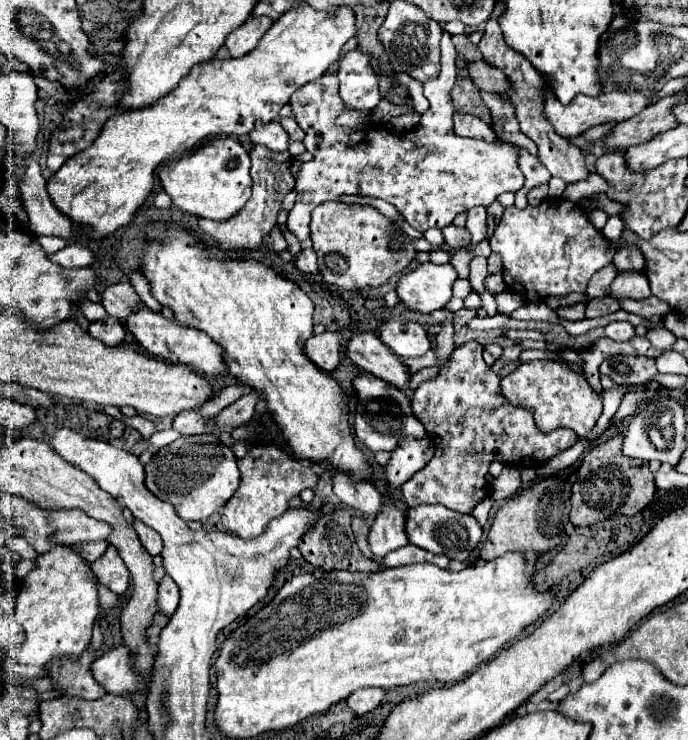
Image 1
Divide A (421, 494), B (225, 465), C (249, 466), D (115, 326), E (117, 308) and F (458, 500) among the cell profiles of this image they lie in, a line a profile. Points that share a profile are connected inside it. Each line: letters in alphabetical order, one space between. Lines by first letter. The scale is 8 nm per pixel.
A F
B
C
D
E

